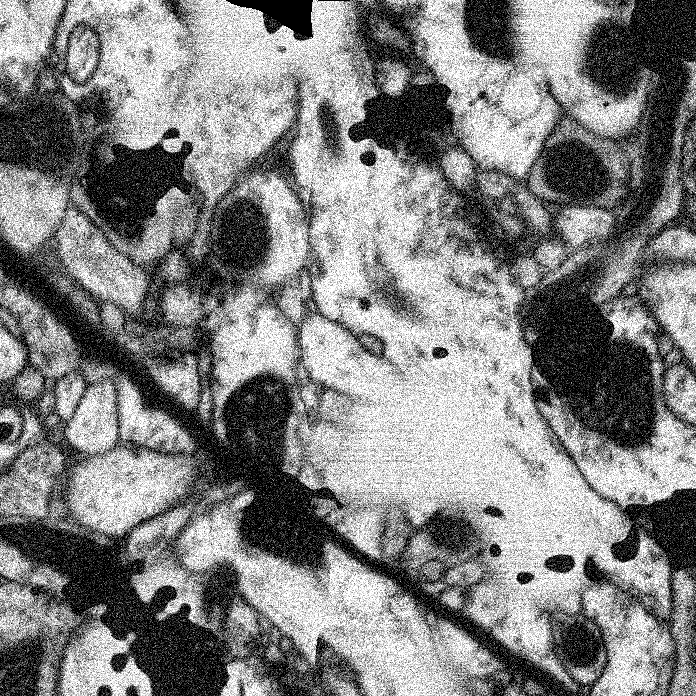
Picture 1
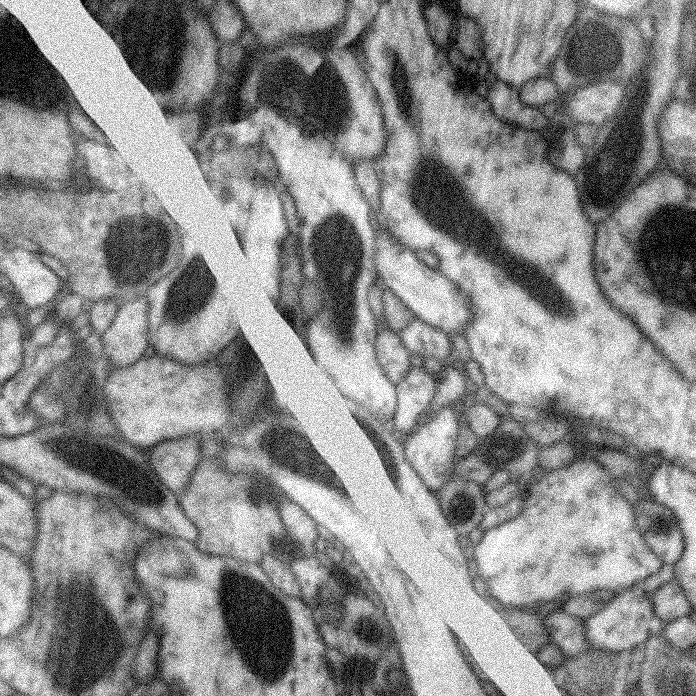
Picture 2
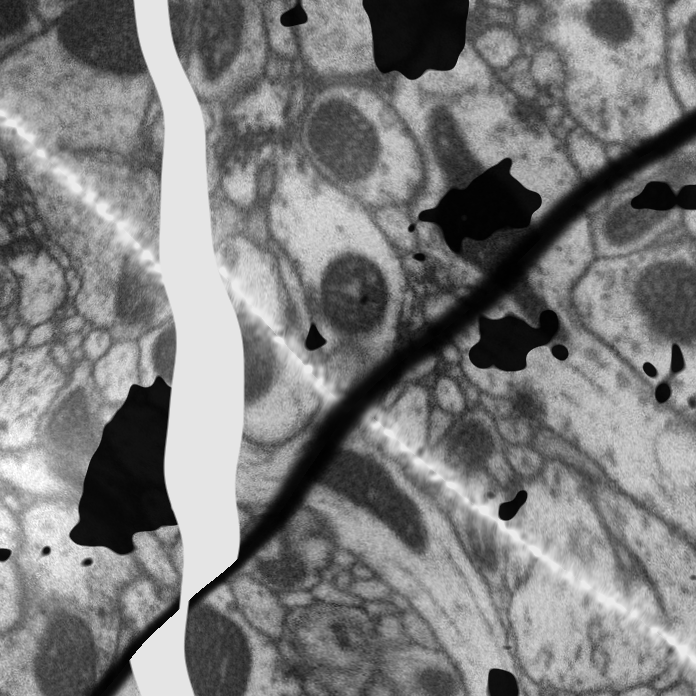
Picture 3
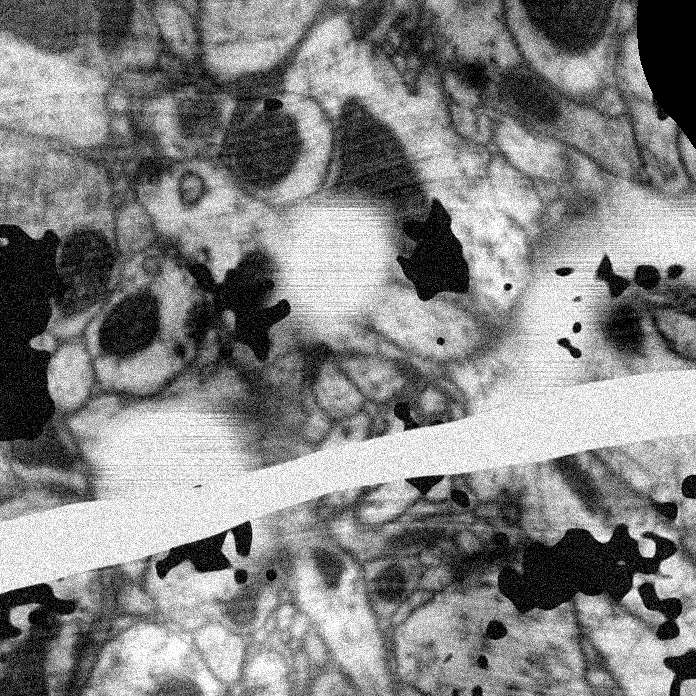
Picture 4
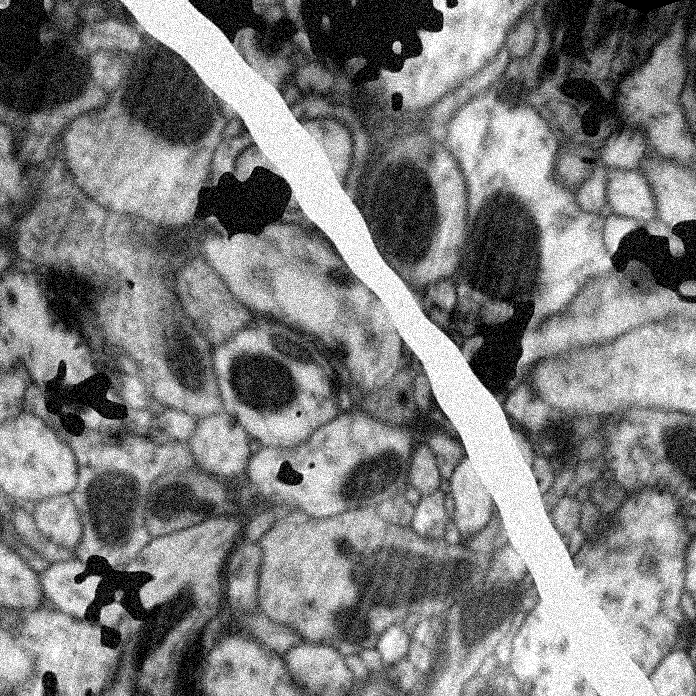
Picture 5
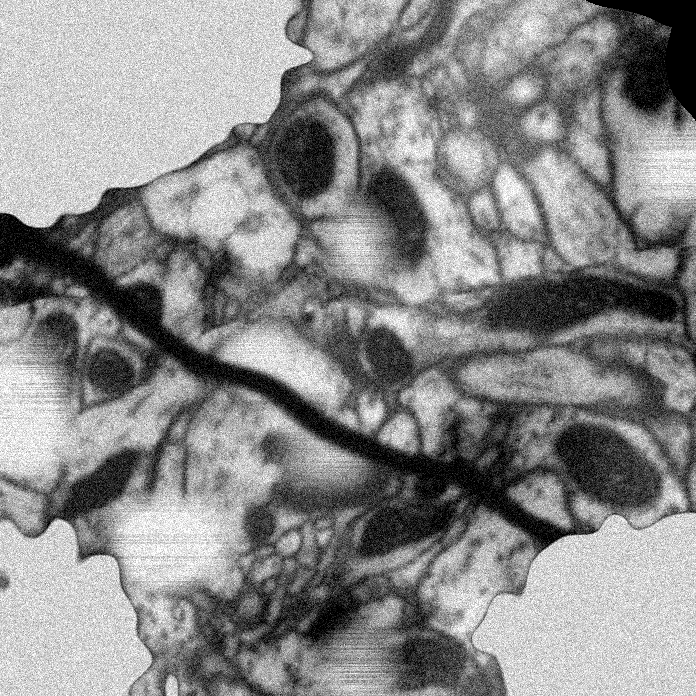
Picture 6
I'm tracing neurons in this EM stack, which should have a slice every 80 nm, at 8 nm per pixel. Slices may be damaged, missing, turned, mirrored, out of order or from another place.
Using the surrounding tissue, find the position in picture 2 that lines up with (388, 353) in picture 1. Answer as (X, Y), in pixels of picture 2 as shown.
(439, 269)

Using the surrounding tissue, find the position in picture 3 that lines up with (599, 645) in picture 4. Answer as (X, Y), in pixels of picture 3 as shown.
(642, 563)

